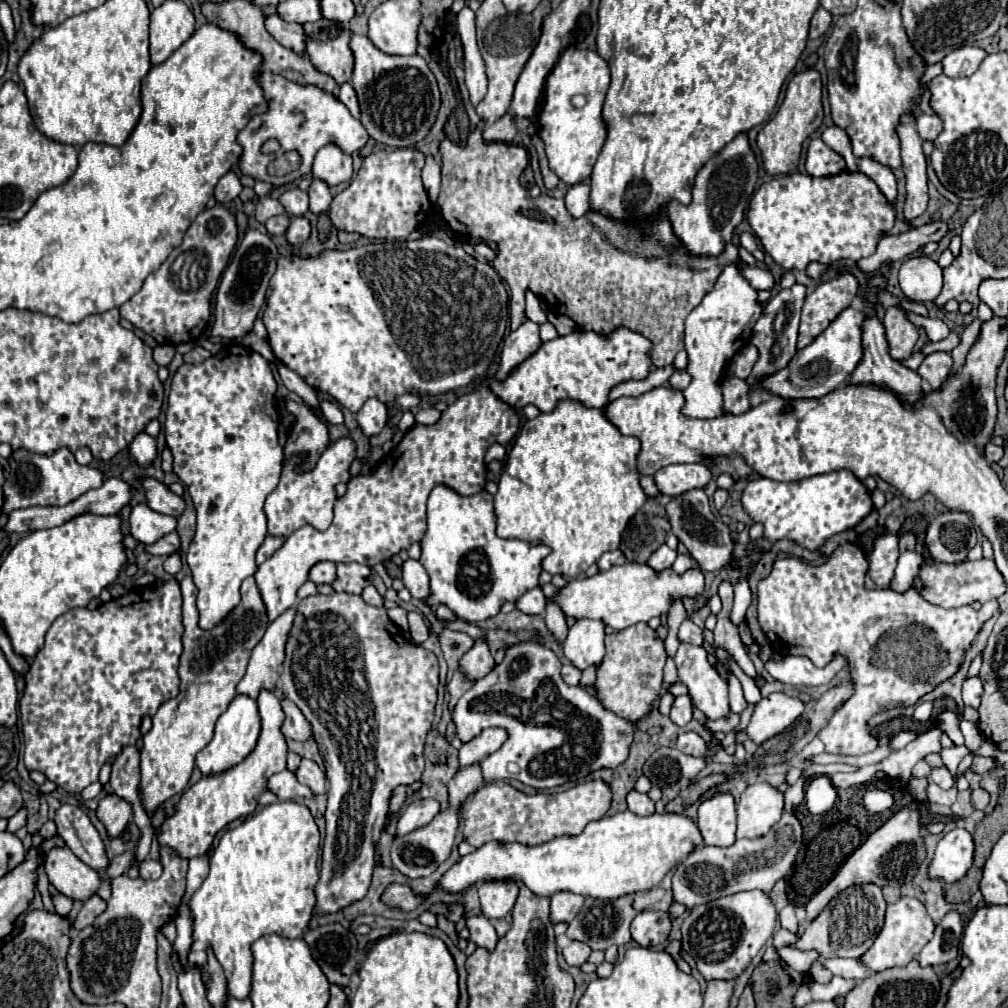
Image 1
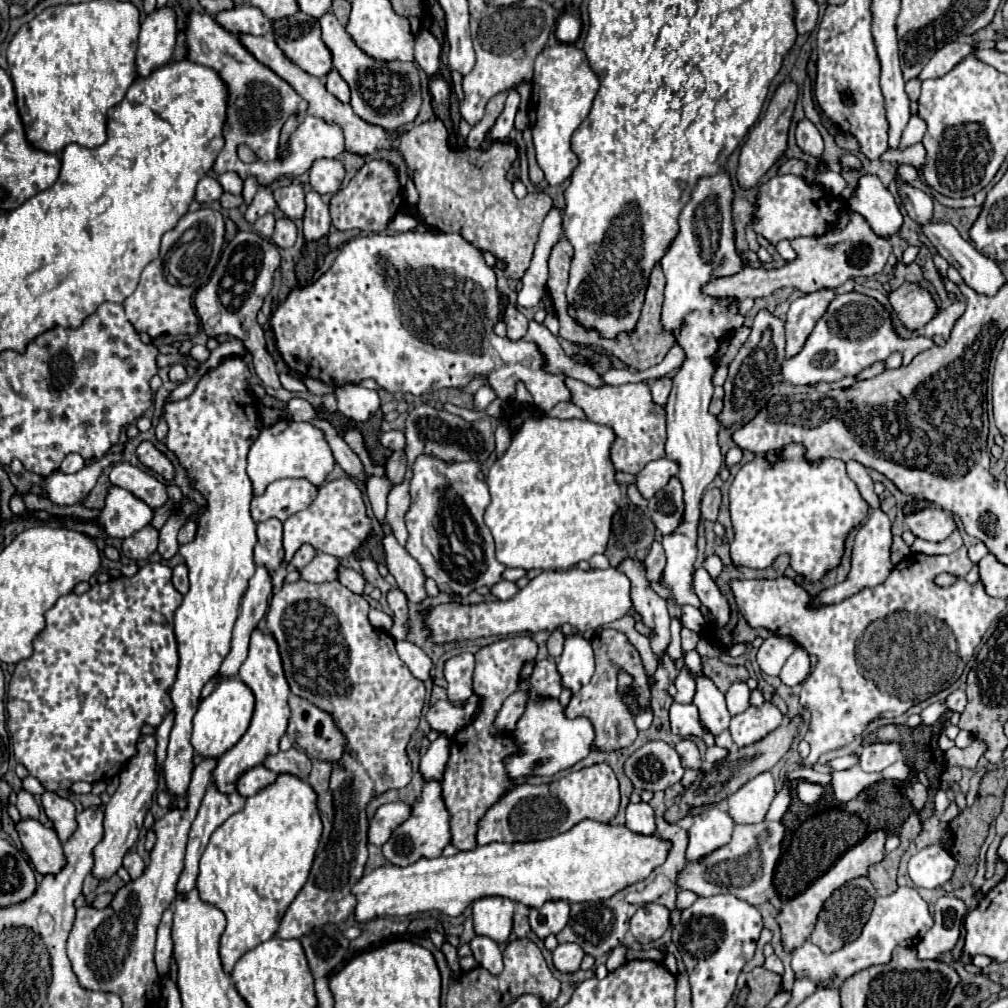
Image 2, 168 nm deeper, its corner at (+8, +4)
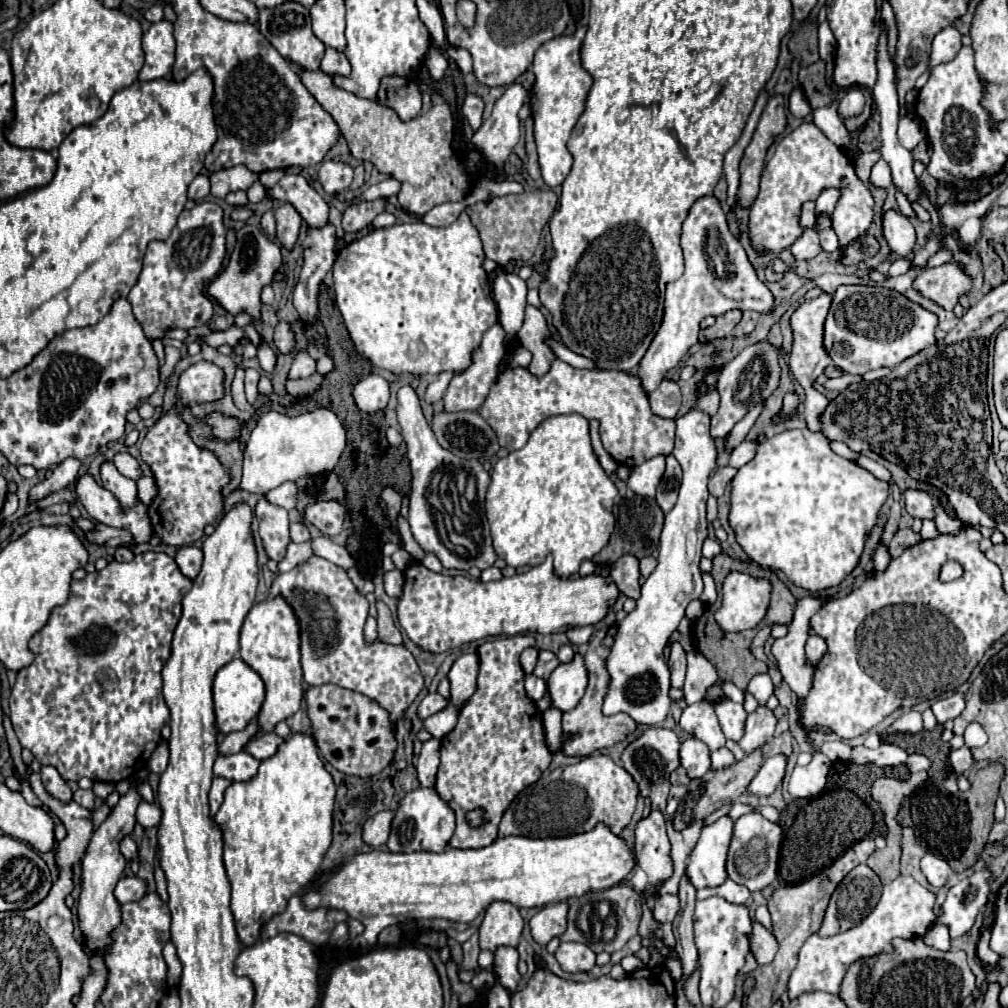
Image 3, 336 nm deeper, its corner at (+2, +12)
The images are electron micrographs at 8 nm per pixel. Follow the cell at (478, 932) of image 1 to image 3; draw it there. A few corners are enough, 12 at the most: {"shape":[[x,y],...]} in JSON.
{"shape":[[513,948],[495,952],[499,984],[515,990],[521,982],[517,972],[519,954]]}

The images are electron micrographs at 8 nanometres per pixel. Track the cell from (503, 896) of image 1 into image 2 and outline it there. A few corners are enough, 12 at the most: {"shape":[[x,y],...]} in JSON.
{"shape":[[473,902],[475,932],[507,942],[515,902]]}

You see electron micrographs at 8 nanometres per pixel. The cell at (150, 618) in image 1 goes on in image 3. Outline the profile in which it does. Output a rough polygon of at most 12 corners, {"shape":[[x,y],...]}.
{"shape":[[165,552],[71,582],[9,716],[63,780],[127,780],[169,722],[193,582]]}

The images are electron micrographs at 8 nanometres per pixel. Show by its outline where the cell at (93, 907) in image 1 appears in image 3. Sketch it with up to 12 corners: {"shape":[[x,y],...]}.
{"shape":[[137,876],[121,878],[115,898],[121,904],[139,900],[147,882]]}

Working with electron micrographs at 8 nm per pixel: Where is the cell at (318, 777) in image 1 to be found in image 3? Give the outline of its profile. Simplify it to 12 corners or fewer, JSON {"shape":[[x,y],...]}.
{"shape":[[265,732],[249,738],[243,750],[257,760],[277,752],[283,742],[277,734]]}

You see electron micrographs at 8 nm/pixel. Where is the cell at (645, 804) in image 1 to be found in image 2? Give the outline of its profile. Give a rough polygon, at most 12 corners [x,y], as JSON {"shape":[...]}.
{"shape":[[647,802],[627,804],[627,828],[655,834],[653,808]]}

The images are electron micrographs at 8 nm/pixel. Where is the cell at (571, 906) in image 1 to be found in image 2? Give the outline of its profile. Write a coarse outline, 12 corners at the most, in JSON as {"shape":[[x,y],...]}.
{"shape":[[545,902],[529,912],[539,938],[557,934],[569,920],[569,902]]}

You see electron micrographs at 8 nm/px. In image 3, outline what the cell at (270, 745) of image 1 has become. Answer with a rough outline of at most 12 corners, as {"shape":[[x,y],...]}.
{"shape":[[283,596],[255,602],[241,658],[263,678],[259,732],[303,700],[299,620]]}

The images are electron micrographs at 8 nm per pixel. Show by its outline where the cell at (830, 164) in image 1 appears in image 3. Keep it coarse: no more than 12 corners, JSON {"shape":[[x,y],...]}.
{"shape":[[799,86],[789,96],[789,112],[795,118],[811,114],[811,106]]}

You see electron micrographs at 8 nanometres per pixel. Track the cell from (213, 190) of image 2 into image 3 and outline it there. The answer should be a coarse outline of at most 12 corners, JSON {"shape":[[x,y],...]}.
{"shape":[[199,174],[187,198],[201,202],[209,196],[209,178]]}

